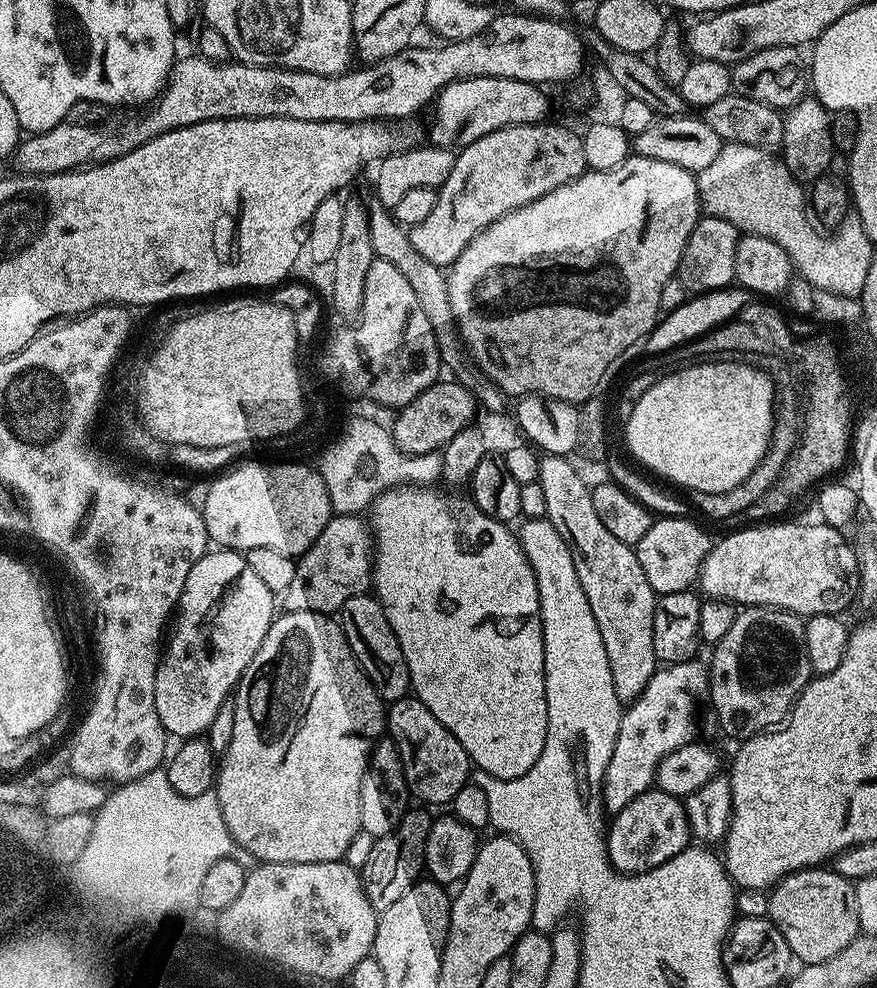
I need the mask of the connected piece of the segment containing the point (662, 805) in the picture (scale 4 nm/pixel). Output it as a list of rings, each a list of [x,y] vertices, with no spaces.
[[[659,790],[643,792],[634,798],[634,802],[628,802],[616,812],[607,825],[606,835],[608,860],[626,876],[636,876],[639,872],[649,872],[662,866],[662,862],[689,847],[693,839],[683,799]]]

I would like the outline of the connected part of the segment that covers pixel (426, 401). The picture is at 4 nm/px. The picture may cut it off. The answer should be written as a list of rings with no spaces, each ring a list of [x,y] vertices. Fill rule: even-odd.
[[[441,379],[439,382],[430,385],[426,390],[422,390],[422,394],[418,394],[418,398],[414,398],[395,413],[396,421],[390,424],[392,440],[398,446],[398,450],[402,450],[407,456],[421,456],[427,452],[440,452],[452,441],[454,434],[458,434],[475,421],[472,419],[476,416],[476,408],[478,409],[476,397],[463,384],[455,379],[448,379]]]

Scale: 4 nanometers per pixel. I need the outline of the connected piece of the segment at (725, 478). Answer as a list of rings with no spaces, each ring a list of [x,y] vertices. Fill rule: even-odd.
[[[716,358],[711,362],[692,362],[681,372],[675,370],[669,371],[667,374],[661,375],[657,379],[654,386],[650,386],[650,390],[646,390],[646,394],[642,394],[642,398],[638,398],[636,404],[631,405],[628,416],[628,425],[624,428],[624,436],[628,439],[628,448],[632,451],[632,456],[636,460],[641,460],[646,467],[652,472],[657,472],[660,476],[665,476],[668,480],[673,480],[676,484],[688,488],[692,492],[725,492],[734,486],[738,486],[738,482],[742,482],[750,474],[750,470],[754,470],[754,466],[758,466],[758,462],[768,453],[768,446],[772,442],[774,435],[774,423],[772,424],[772,407],[778,404],[776,397],[776,386],[773,384],[771,375],[767,371],[760,368],[751,368],[748,364],[739,364],[736,358]]]

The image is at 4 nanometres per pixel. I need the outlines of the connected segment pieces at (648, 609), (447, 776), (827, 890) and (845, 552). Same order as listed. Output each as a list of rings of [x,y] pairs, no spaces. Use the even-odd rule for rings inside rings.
[[[540,456],[538,483],[546,490],[546,519],[572,551],[578,582],[582,582],[586,602],[590,602],[590,610],[594,610],[594,622],[598,622],[598,630],[602,630],[602,644],[606,646],[606,658],[610,658],[618,698],[631,702],[646,690],[646,682],[650,682],[658,667],[654,654],[654,610],[658,597],[650,582],[646,582],[646,574],[642,574],[635,547],[618,542],[598,519],[592,488],[570,461],[568,456]]]
[[[412,694],[387,705],[386,728],[400,751],[409,793],[415,799],[417,796],[425,800],[420,801],[425,805],[451,805],[454,794],[458,794],[458,790],[470,780],[470,761],[462,742],[458,742],[458,738],[454,738],[454,734],[450,734],[450,730],[446,730],[446,726],[442,726],[442,722],[438,722],[426,705]]]
[[[828,866],[804,868],[779,880],[768,897],[768,916],[772,923],[778,926],[782,938],[786,938],[790,946],[793,957],[801,965],[826,962],[834,958],[834,954],[846,950],[846,946],[850,946],[850,942],[854,942],[856,937],[861,935],[855,883],[842,878],[842,874],[832,871]]]
[[[784,522],[740,526],[737,532],[717,539],[700,567],[699,591],[710,600],[726,600],[733,606],[781,608],[801,618],[843,613],[843,608],[851,606],[852,599],[857,599],[860,590],[860,558],[857,549],[848,545],[841,529],[831,528],[829,524],[780,523]]]

